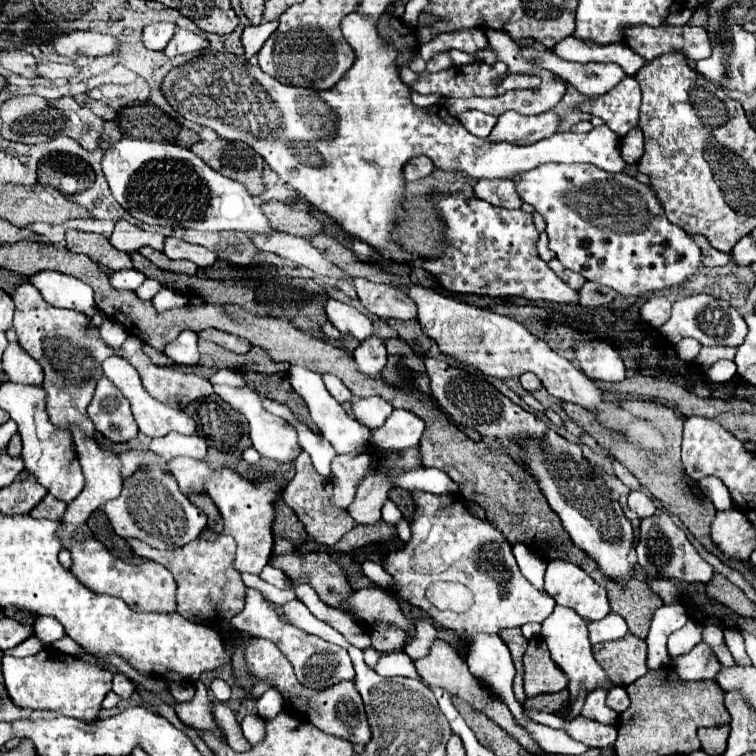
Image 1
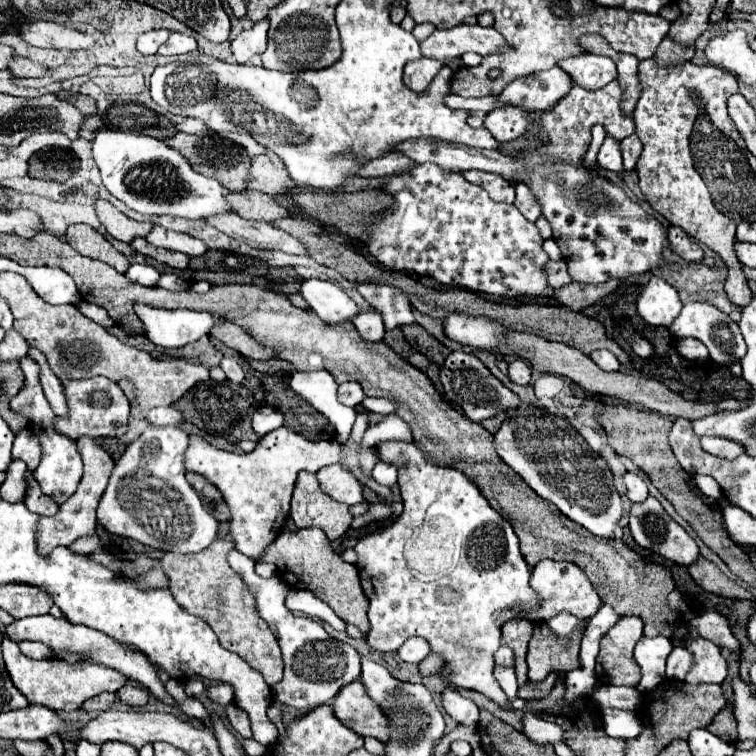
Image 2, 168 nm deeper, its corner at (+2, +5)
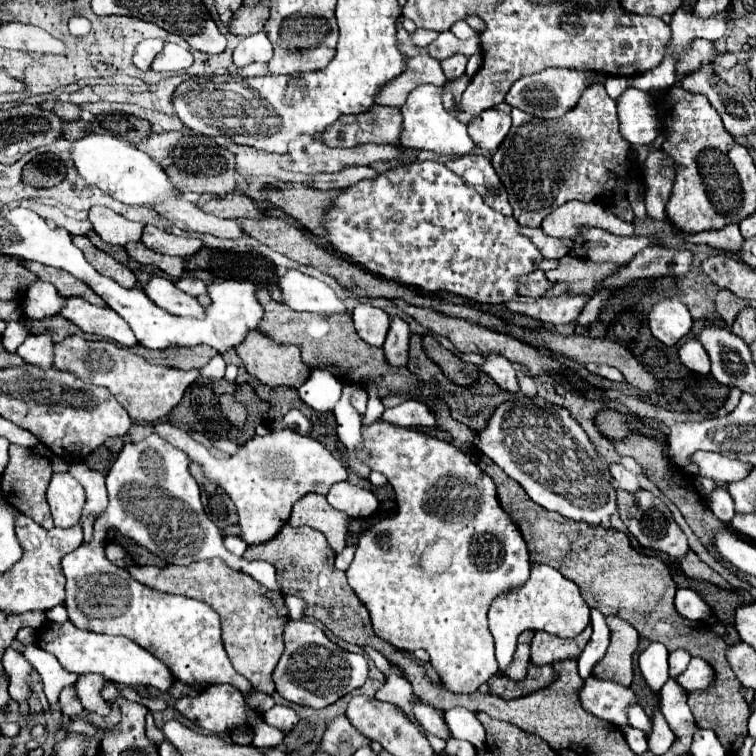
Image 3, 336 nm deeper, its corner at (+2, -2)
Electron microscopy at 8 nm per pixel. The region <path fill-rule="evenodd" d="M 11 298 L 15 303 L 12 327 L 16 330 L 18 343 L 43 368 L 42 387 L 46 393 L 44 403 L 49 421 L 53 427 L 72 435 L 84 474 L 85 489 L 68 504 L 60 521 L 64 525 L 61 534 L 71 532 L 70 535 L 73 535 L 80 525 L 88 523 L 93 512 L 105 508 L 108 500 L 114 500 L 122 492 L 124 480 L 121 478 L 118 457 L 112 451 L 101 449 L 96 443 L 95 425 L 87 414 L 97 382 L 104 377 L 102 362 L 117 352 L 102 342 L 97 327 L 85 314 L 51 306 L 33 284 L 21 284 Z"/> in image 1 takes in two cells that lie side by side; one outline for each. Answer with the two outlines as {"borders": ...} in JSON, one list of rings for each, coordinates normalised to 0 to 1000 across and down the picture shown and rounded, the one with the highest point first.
{"borders":[[[[28,376],[15,394],[20,401],[16,433],[21,437],[24,454],[57,487],[58,533],[66,560],[93,575],[94,567],[102,565],[115,581],[124,581],[127,567],[118,554],[115,538],[128,505],[138,499],[135,479],[155,466],[135,452],[128,433],[112,415],[67,405],[44,376]]],[[[102,565],[95,566],[94,570],[99,597],[112,632],[112,647],[106,656],[102,656],[102,660],[90,667],[83,679],[79,689],[85,694],[81,700],[83,708],[86,708],[85,704],[94,704],[93,708],[97,708],[106,694],[116,692],[123,677],[139,672],[143,661],[157,657],[164,638],[160,632],[159,612],[152,599],[134,594],[124,581],[115,581]]]]}

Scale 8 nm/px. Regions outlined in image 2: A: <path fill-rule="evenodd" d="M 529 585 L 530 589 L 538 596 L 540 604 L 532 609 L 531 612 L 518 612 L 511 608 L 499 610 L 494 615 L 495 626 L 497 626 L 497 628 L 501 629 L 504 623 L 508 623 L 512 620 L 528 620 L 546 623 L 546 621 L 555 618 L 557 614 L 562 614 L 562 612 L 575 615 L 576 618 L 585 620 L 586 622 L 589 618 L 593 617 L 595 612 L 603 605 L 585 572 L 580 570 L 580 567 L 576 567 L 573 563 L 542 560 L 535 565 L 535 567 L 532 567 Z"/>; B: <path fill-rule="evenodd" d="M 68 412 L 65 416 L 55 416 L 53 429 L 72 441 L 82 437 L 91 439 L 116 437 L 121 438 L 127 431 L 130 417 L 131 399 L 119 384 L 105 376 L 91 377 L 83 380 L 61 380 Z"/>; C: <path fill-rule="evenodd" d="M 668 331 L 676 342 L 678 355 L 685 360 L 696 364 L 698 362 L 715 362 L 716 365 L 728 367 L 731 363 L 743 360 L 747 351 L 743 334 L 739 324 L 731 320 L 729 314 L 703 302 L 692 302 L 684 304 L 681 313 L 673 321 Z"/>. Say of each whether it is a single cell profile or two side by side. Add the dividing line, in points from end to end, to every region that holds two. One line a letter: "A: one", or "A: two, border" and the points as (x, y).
A: one
B: one
C: two, border (677, 339), (684, 336), (698, 338), (706, 346), (709, 360)

